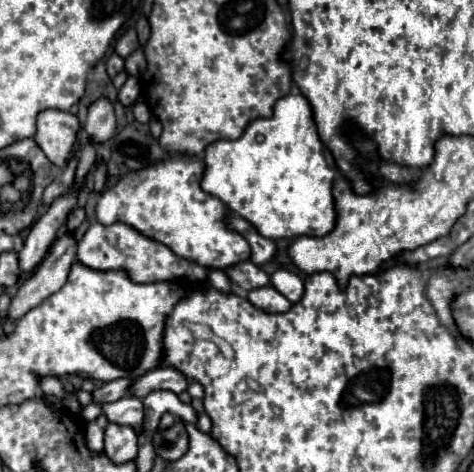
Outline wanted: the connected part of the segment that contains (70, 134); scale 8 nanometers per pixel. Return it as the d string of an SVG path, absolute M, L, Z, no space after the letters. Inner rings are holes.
M49 109L37 115L35 141L47 155L47 159L63 169L77 141L77 131L79 119L75 115L59 109Z

